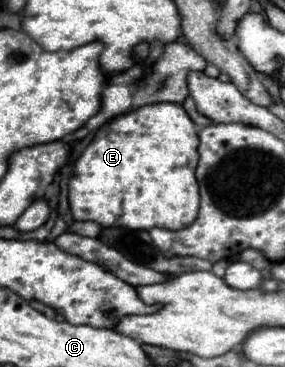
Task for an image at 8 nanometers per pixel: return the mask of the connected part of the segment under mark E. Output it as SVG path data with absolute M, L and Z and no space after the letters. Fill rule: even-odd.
M159 102L159 104L149 104L149 106L141 106L137 110L125 112L119 118L111 118L105 126L101 126L91 144L83 150L83 154L77 158L75 168L73 168L73 176L69 180L69 210L73 220L93 220L101 226L123 226L129 230L151 230L153 226L165 226L169 230L177 230L177 226L189 226L189 222L193 222L193 218L197 218L197 206L199 206L199 194L197 194L197 180L193 178L193 170L197 168L197 128L191 122L191 118L187 116L185 108L181 104L175 102Z

